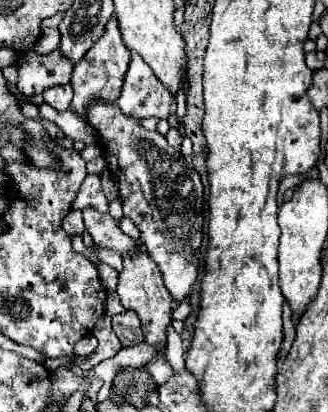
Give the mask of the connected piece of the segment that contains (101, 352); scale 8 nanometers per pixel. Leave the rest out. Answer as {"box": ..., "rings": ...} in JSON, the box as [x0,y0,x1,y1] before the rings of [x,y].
{"box":[79,315,121,375],"rings":[[[103,315],[103,317],[101,317],[99,325],[95,325],[95,329],[93,329],[93,335],[95,335],[97,341],[99,341],[97,349],[95,349],[89,357],[85,357],[85,359],[79,361],[79,367],[83,369],[85,375],[87,375],[95,365],[99,365],[101,361],[113,357],[113,355],[121,349],[121,343],[119,343],[117,335],[115,335],[113,329],[111,329],[111,317],[109,317],[109,315]]]}

